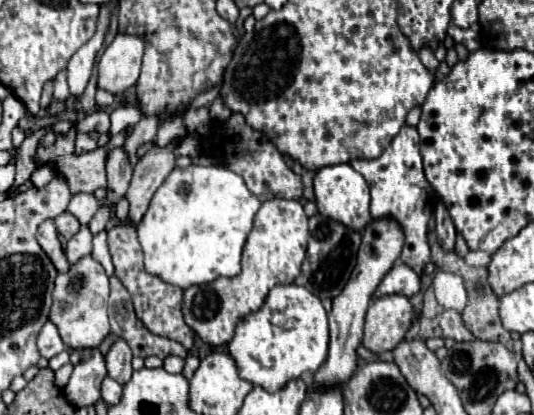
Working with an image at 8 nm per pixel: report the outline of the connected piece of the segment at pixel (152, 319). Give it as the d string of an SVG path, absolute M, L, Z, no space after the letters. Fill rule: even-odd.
M119 224L119 226L111 228L107 232L107 244L109 244L111 256L113 256L115 276L129 290L133 306L135 306L135 312L137 312L137 318L153 334L169 338L169 340L175 340L175 342L183 344L189 350L191 344L193 344L193 332L183 322L183 314L181 314L181 296L183 296L183 290L177 288L177 286L173 286L173 284L163 282L161 278L157 278L153 274L145 272L145 268L143 268L143 252L141 252L141 246L137 242L137 232L135 232L133 226Z

